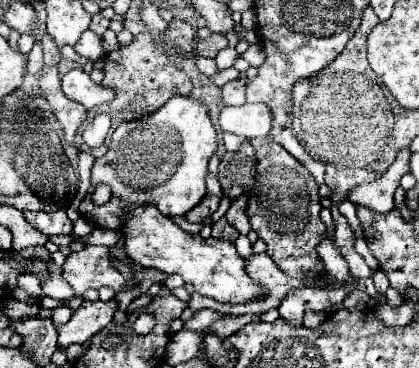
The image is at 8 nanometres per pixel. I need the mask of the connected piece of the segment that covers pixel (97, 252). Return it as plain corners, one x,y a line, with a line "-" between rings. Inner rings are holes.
84,246
76,254
68,254
62,266
64,280
74,288
78,296
86,290
100,290
104,286
114,292
130,290
126,278
110,262
110,250
106,246

